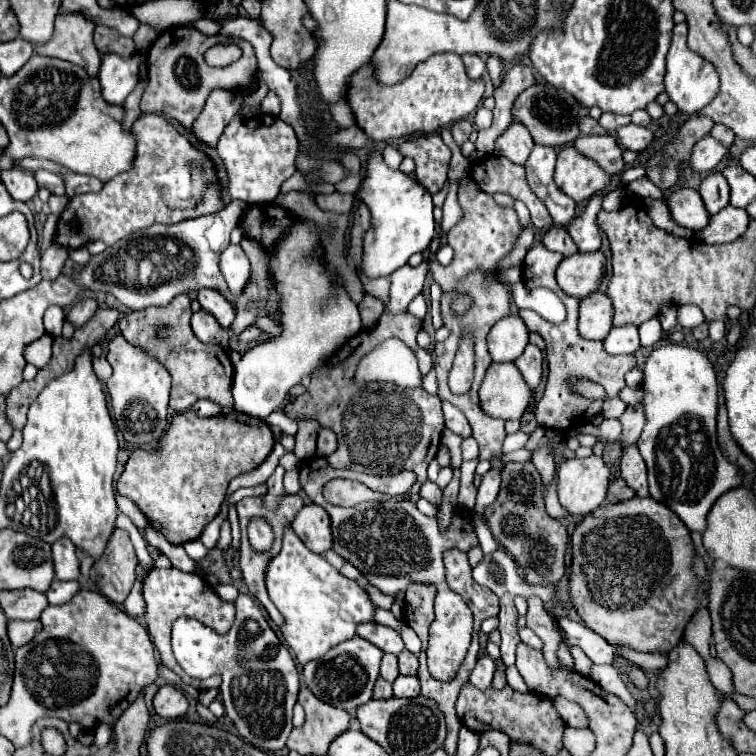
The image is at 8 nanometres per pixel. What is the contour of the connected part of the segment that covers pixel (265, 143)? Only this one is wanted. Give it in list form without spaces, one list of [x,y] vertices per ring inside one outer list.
[[[235,115],[225,127],[217,143],[219,157],[229,173],[229,195],[245,203],[273,203],[279,195],[279,187],[295,173],[295,155],[299,143],[295,131],[273,115],[257,115],[251,119]]]

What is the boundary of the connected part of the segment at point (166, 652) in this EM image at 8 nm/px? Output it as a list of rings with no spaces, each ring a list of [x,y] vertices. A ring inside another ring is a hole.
[[[175,567],[151,569],[143,579],[143,599],[145,599],[145,617],[143,619],[147,623],[149,635],[151,635],[155,647],[159,651],[160,660],[163,661],[163,664],[167,665],[179,677],[183,677],[185,683],[193,685],[199,691],[219,687],[221,685],[219,675],[213,675],[213,677],[201,681],[201,679],[187,677],[187,673],[179,667],[173,651],[171,651],[171,625],[179,617],[191,617],[191,619],[201,621],[203,625],[209,625],[219,635],[225,635],[231,629],[233,621],[235,621],[235,605],[219,599],[217,593],[213,591],[213,587],[203,579],[203,575],[199,575],[199,573],[183,573],[183,571],[175,569]]]

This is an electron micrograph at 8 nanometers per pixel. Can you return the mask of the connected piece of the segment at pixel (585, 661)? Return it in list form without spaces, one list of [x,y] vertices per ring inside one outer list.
[[[573,647],[573,649],[571,649],[571,655],[573,655],[573,659],[575,659],[575,671],[589,677],[591,667],[593,667],[593,661],[591,661],[579,647]]]

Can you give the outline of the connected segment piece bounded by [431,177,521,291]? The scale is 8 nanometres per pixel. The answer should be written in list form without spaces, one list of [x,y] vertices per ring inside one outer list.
[[[463,177],[459,181],[459,203],[465,211],[465,217],[459,225],[455,225],[447,233],[447,243],[455,251],[453,263],[449,263],[447,267],[441,267],[437,261],[431,261],[433,279],[441,285],[443,291],[451,291],[457,285],[457,281],[461,281],[467,275],[467,271],[473,271],[473,269],[497,271],[497,263],[513,249],[521,233],[521,225],[517,221],[515,211],[499,207],[491,195],[477,191],[477,185],[469,177]]]

